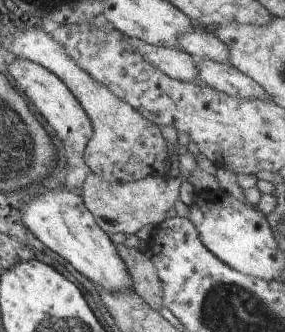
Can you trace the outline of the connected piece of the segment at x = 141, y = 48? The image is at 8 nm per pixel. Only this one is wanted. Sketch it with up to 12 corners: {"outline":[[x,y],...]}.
{"outline":[[124,42],[170,78],[198,79],[197,58],[178,48]]}

